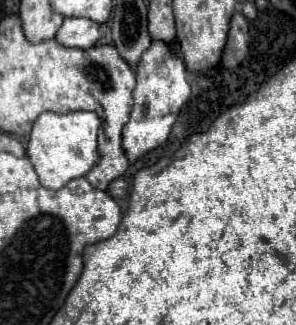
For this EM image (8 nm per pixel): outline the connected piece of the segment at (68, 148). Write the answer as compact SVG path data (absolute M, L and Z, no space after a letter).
M72 111L72 113L42 113L30 133L26 151L34 165L40 183L48 189L60 189L68 181L86 175L98 161L98 129L100 117L94 111Z

